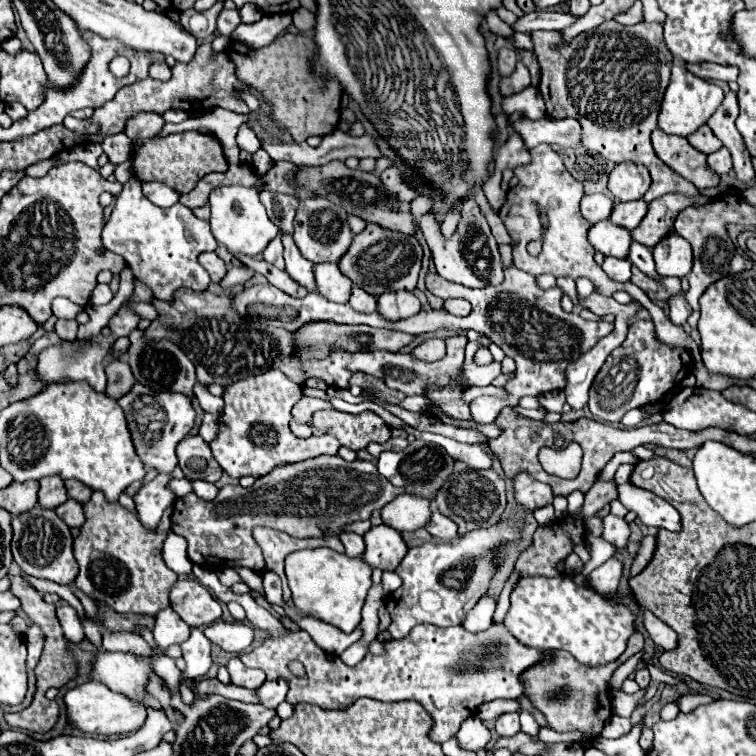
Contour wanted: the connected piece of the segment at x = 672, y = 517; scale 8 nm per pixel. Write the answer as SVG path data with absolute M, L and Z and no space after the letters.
M618 485L618 501L638 515L638 519L656 529L666 529L678 533L682 529L678 511L664 499L654 493L648 493L636 485Z

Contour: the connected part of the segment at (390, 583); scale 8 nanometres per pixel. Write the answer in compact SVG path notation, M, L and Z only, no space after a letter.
M390 571L390 573L382 575L382 583L384 583L384 591L390 595L390 593L394 593L402 585L402 579L394 571Z

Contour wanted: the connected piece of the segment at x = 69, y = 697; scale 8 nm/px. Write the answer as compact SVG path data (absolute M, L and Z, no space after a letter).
M90 681L90 683L78 685L70 691L66 691L64 703L66 703L66 711L68 711L68 721L76 729L80 729L84 733L96 733L96 735L102 735L102 737L138 731L144 725L146 713L148 713L146 703L132 701L126 695L112 691L108 685L104 685L100 681Z

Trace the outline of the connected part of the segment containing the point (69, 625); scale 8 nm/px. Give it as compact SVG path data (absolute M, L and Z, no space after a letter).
M64 605L64 609L58 609L56 613L58 613L58 617L60 617L60 623L62 623L62 627L64 627L64 635L66 635L68 639L72 637L72 633L78 633L78 631L82 629L76 611L74 611L70 605Z

